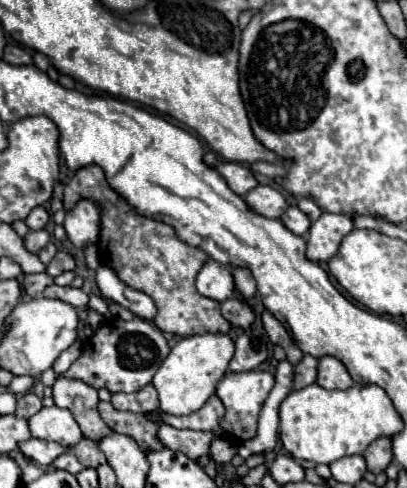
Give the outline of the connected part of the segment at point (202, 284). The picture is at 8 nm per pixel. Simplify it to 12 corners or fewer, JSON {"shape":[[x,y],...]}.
{"shape":[[209,259],[197,275],[197,291],[215,301],[235,291],[231,271]]}

